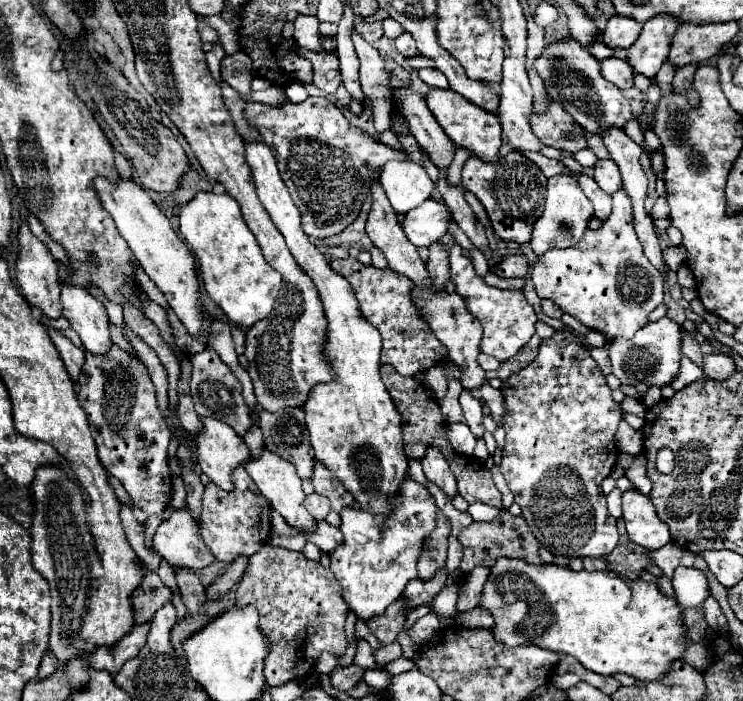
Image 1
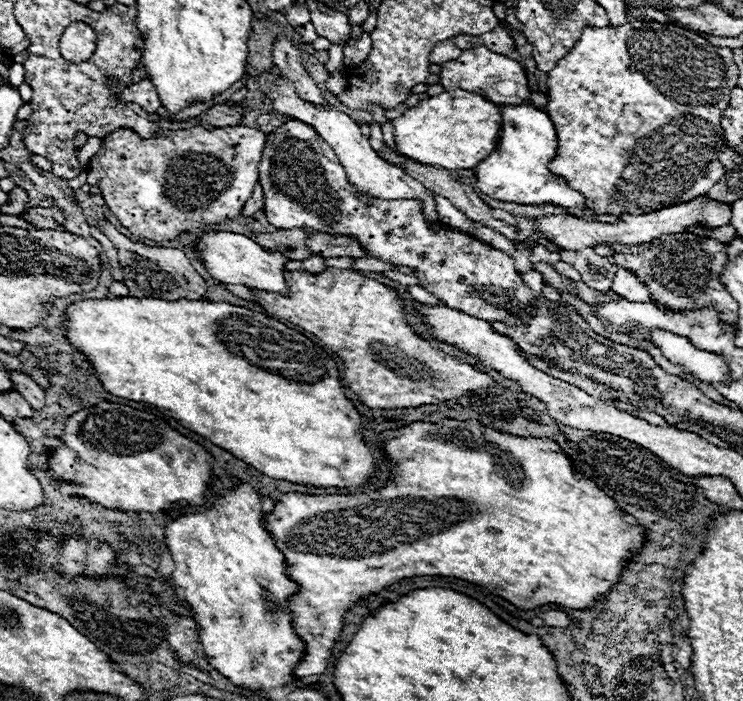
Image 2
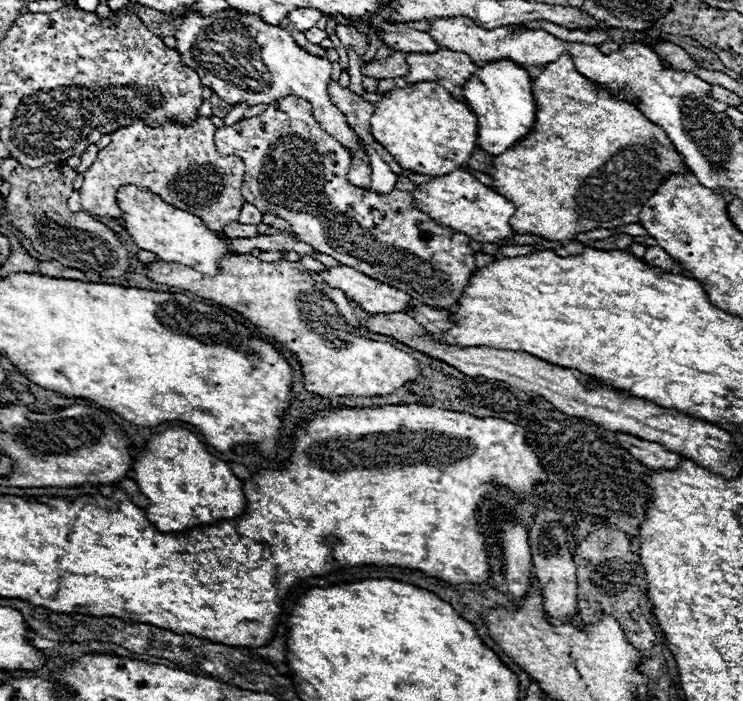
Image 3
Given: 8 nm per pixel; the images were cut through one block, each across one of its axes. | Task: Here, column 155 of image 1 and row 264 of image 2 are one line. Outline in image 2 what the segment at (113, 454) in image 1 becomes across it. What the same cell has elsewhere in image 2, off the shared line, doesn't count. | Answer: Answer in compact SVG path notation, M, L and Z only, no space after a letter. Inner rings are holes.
M288 120L268 134L262 150L262 160L258 164L258 182L264 190L264 212L272 226L282 230L304 228L332 236L354 238L370 258L384 260L386 264L394 266L408 266L412 270L410 276L418 278L426 292L434 294L450 308L480 316L488 322L504 318L516 322L534 300L532 290L522 282L520 274L516 272L512 256L488 244L482 244L480 240L446 224L434 230L432 224L428 224L424 218L420 200L376 200L370 194L358 196L354 192L354 186L348 182L346 172L340 166L334 150L320 138L320 134L312 126L300 120Z

